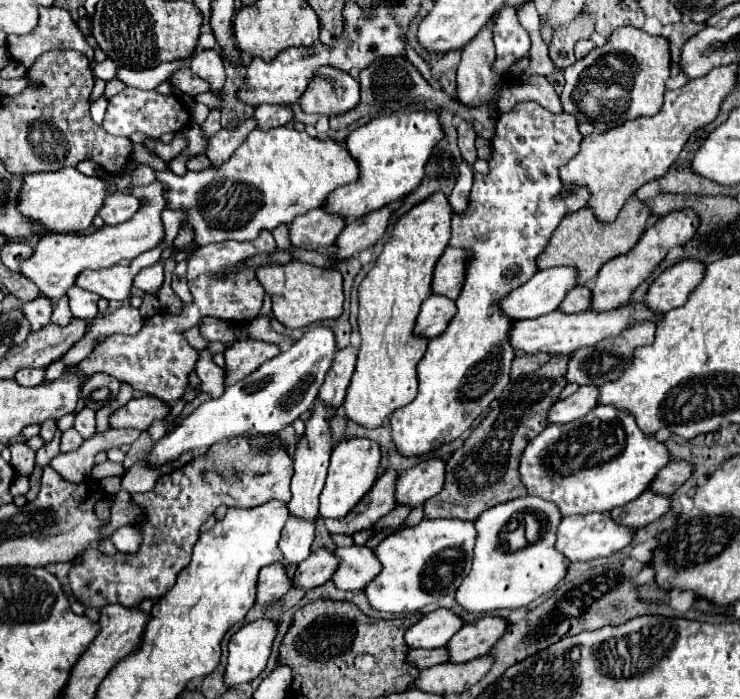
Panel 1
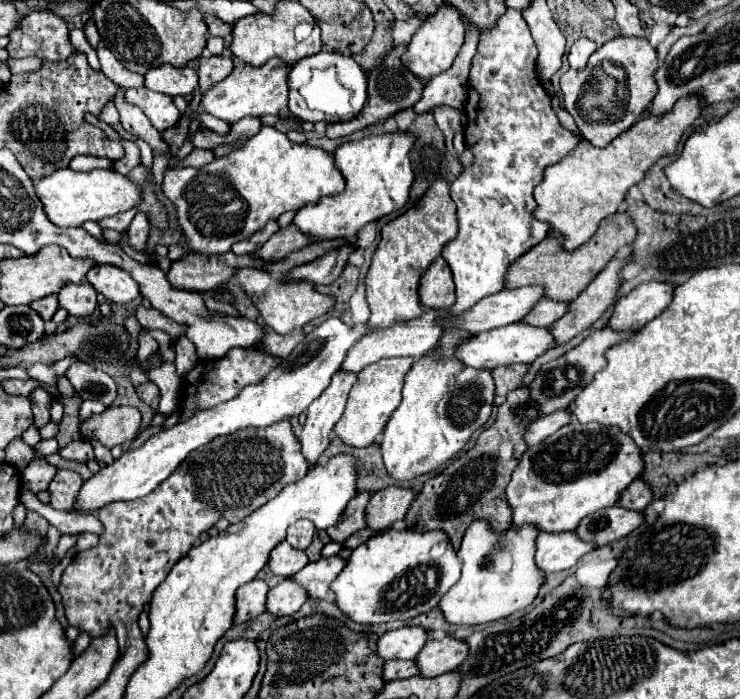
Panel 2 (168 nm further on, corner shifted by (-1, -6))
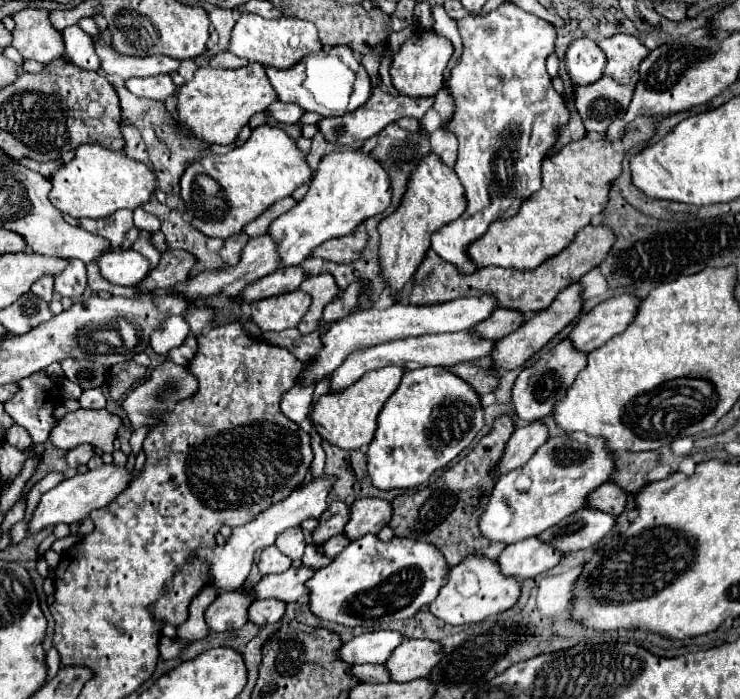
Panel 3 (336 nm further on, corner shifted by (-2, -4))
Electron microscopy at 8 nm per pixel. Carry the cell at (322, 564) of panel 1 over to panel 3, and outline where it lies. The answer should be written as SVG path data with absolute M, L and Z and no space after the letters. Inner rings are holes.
M277 598L255 600L249 608L249 620L259 626L279 622L285 614L285 608L287 608L287 604L283 604L283 600L277 600Z

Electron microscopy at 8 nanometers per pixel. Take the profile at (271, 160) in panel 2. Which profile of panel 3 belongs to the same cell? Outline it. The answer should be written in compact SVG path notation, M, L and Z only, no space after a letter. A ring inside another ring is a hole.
M263 124L251 132L251 138L245 144L233 148L231 152L203 156L201 160L189 164L181 176L181 198L185 200L185 210L191 218L191 224L199 232L203 232L205 236L225 240L231 238L233 234L239 234L245 224L253 222L277 200L291 196L293 190L297 190L301 184L309 184L311 180L313 168L307 162L307 154L297 148L295 140L291 140L281 128Z

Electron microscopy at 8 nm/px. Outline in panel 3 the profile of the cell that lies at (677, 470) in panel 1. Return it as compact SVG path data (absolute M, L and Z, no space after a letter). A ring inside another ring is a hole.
M607 482L603 486L599 486L599 490L595 490L595 494L591 494L591 506L589 508L599 508L599 510L607 510L609 514L619 516L627 506L627 492L623 488L619 488L615 482Z

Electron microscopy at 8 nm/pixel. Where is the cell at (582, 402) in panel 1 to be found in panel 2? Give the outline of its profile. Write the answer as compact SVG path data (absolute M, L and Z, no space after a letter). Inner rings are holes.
M556 410L552 414L538 416L538 420L534 420L534 424L530 424L530 428L526 430L526 444L528 444L528 448L534 446L534 444L540 444L550 434L554 434L556 430L566 426L570 422L570 416L572 416L570 410Z

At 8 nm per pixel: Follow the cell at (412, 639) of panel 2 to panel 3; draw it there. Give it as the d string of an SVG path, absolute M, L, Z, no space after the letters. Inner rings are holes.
M393 630L369 632L343 642L339 656L347 664L365 664L365 662L383 664L401 642L403 642L401 632L393 632Z

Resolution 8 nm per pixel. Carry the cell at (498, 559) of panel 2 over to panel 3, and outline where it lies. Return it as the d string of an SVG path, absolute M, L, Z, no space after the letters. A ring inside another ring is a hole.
M469 554L461 564L451 568L449 582L439 592L439 598L431 604L431 614L453 626L481 622L493 614L505 612L517 604L521 596L521 582L513 576L505 576L497 560L485 558L481 554Z

